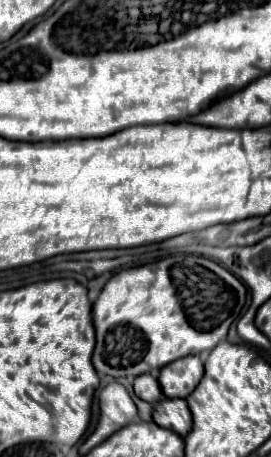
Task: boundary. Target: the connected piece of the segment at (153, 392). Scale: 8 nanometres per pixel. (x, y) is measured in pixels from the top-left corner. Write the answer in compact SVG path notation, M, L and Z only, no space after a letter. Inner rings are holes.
M138 375L134 379L134 393L142 401L148 401L148 403L156 403L162 397L160 385L158 385L158 381L152 375Z

